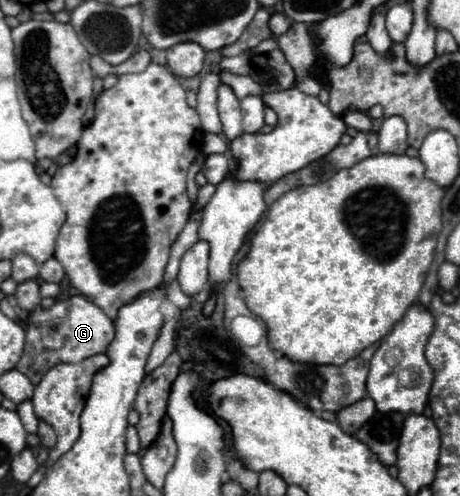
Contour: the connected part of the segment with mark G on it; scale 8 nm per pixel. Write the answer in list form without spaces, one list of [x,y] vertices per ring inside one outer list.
[[[81,294],[67,300],[57,300],[49,310],[37,306],[37,310],[29,314],[25,352],[21,356],[21,362],[17,364],[17,370],[23,372],[33,384],[37,384],[53,366],[61,362],[81,362],[89,356],[101,354],[103,350],[107,350],[113,334],[115,328],[111,318]]]

